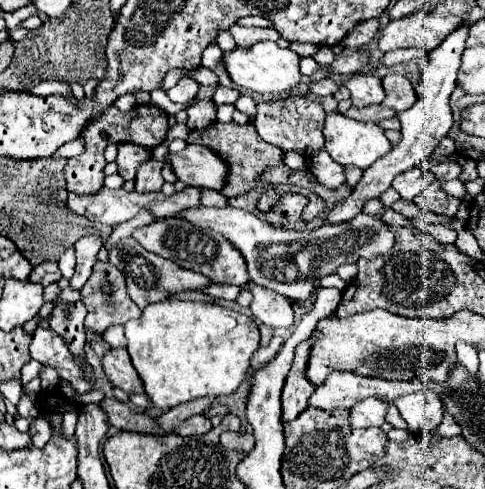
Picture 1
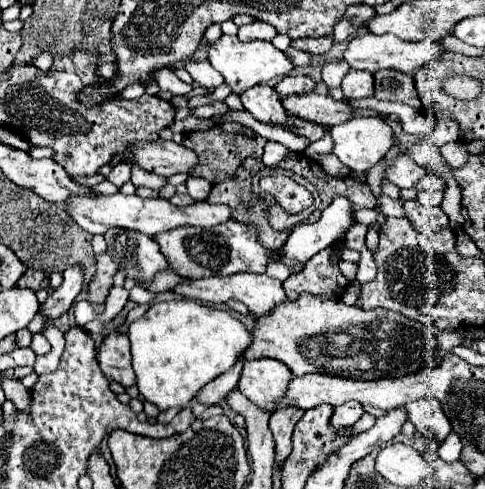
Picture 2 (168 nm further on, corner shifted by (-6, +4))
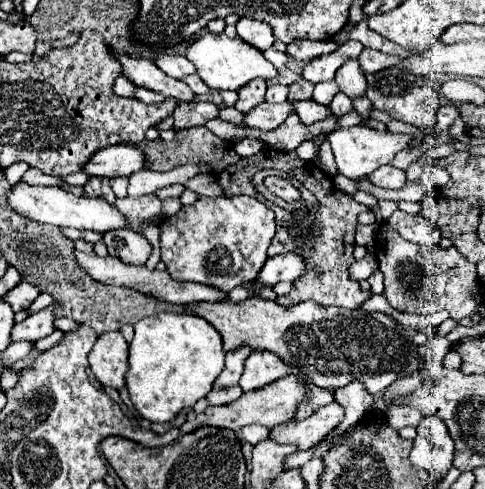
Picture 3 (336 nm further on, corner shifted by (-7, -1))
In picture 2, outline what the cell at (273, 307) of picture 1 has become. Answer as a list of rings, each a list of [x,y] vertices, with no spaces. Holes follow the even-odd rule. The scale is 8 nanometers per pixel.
[[[238,273],[238,275],[228,275],[228,277],[206,277],[206,279],[186,279],[184,283],[178,283],[174,293],[190,299],[200,299],[200,301],[210,301],[210,303],[226,303],[228,299],[242,301],[250,313],[254,315],[264,315],[272,311],[276,305],[286,301],[282,283],[278,279],[272,279],[268,275],[256,275],[256,273]]]

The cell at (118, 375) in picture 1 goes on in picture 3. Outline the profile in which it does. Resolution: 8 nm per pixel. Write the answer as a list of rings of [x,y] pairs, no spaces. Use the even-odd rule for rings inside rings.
[[[107,332],[97,338],[91,354],[89,366],[97,380],[103,386],[125,388],[125,376],[129,370],[129,344],[121,336],[121,332]]]

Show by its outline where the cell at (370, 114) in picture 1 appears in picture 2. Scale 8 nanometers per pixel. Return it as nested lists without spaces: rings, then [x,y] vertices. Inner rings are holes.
[[[318,93],[288,95],[282,99],[282,107],[286,107],[290,115],[298,115],[300,119],[310,119],[312,123],[322,125],[344,123],[352,113],[352,109],[344,101],[334,101],[332,97]]]

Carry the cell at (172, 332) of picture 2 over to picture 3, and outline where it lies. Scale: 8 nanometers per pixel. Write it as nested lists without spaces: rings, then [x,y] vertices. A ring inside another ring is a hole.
[[[161,312],[145,316],[135,324],[135,338],[129,344],[129,372],[127,390],[139,414],[151,422],[169,422],[181,408],[191,408],[197,400],[211,392],[211,384],[221,374],[225,362],[225,350],[221,334],[201,316]]]

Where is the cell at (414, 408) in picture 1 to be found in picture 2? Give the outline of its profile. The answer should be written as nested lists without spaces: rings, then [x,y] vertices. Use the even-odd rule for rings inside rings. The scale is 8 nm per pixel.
[[[422,397],[414,403],[408,403],[406,409],[408,409],[408,419],[416,425],[416,431],[420,431],[430,441],[442,443],[450,435],[452,427],[436,399]]]

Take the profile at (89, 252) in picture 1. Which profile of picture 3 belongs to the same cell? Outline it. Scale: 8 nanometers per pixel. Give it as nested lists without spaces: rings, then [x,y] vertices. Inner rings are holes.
[[[47,306],[35,314],[31,314],[29,318],[25,318],[23,322],[19,322],[15,326],[13,332],[13,340],[31,340],[37,342],[39,338],[49,336],[55,330],[55,318],[57,318],[57,306]]]

